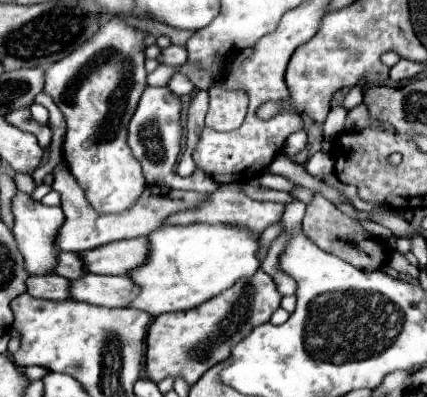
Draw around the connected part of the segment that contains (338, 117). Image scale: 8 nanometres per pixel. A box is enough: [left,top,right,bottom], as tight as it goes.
[323,106,347,140]

